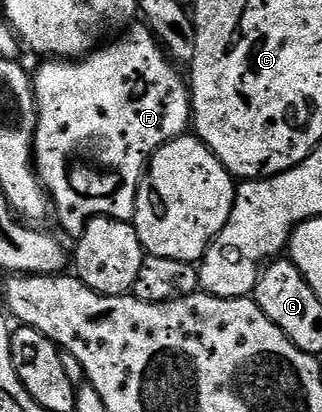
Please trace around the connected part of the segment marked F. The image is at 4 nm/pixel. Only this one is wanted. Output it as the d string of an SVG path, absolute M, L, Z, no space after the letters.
M132 26L119 38L113 39L109 48L97 47L83 58L52 58L41 66L32 76L32 92L36 96L36 143L34 145L34 167L40 183L44 185L53 205L54 216L64 223L72 238L78 238L84 232L84 226L96 216L108 216L111 220L131 221L136 214L136 190L146 175L149 160L163 144L169 144L189 131L192 119L190 88L176 73L177 65L166 55L156 35L147 26Z

